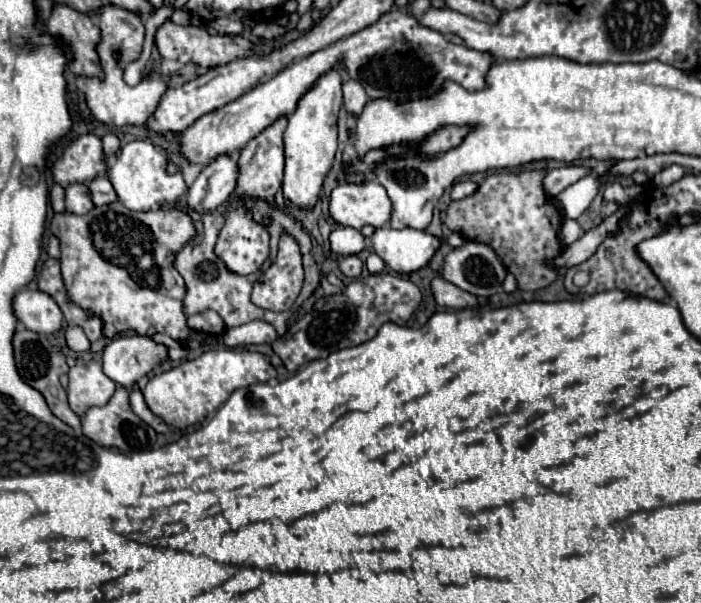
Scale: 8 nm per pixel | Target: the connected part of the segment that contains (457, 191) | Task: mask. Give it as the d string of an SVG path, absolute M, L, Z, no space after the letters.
M458 181L458 183L454 183L450 197L454 201L456 199L464 199L464 197L472 195L472 191L476 191L476 187L478 187L478 183L474 183L474 181Z

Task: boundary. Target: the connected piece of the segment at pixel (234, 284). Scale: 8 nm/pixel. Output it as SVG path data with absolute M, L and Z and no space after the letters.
M220 211L216 213L204 213L201 219L195 223L195 227L198 233L194 239L190 239L178 253L176 253L176 259L174 259L174 267L176 271L180 271L180 275L184 277L184 283L186 283L186 295L184 295L184 315L190 317L190 315L196 315L200 311L206 311L206 309L214 309L218 311L218 315L224 319L224 323L228 327L236 327L236 325L244 325L244 323L250 323L250 321L266 321L270 323L280 337L284 337L286 333L286 321L288 317L292 315L292 311L282 311L282 313L274 313L274 311L266 311L262 307L256 307L252 301L250 301L250 291L252 291L252 285L254 281L258 279L258 275L246 275L246 277L240 277L240 275L234 275L230 273L224 263L214 255L214 245L216 245L216 237L220 233L224 225L224 215Z

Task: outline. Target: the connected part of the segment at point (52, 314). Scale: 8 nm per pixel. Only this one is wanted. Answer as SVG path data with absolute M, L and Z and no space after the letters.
M20 289L14 297L14 315L30 331L54 333L62 327L62 311L56 301L38 289Z

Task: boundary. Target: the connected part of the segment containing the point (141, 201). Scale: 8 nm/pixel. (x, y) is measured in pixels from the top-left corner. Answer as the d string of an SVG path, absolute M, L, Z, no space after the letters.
M130 141L120 149L120 153L108 165L108 179L118 195L118 201L124 203L130 211L156 211L166 205L174 205L180 195L186 193L186 185L180 173L166 173L168 155L160 153L152 141Z

